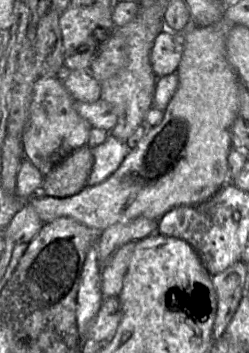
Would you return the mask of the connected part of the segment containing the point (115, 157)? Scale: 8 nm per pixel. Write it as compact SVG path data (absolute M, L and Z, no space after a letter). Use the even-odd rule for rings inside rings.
M110 133L102 144L92 148L94 163L87 185L93 186L105 181L120 167L128 153L126 143Z

